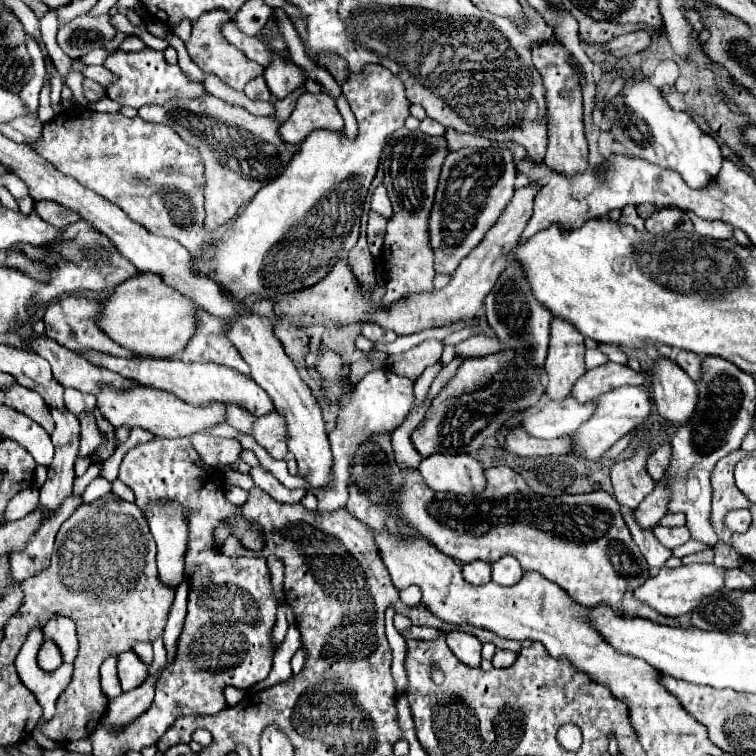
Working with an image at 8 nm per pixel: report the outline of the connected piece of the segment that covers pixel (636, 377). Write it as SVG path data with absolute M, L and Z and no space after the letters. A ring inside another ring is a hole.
M606 362L604 366L592 368L588 370L572 388L572 398L578 402L590 402L594 400L598 394L616 390L620 386L626 384L634 384L640 386L644 382L644 374L642 372L634 372L628 366L622 364L614 364L614 362Z

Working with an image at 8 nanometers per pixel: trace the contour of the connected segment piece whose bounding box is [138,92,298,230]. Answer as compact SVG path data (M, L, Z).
M204 94L194 100L170 100L162 106L142 106L138 116L146 122L160 122L172 126L174 132L194 146L204 162L204 208L206 228L216 230L240 214L240 210L254 198L254 194L274 176L278 176L298 146L282 142L278 134L280 122L272 118L260 118L232 106L212 94Z

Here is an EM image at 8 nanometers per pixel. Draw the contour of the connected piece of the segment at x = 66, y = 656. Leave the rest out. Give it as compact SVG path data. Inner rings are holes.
M53 616L43 628L44 639L51 639L62 652L64 663L73 663L78 653L75 623L64 616Z

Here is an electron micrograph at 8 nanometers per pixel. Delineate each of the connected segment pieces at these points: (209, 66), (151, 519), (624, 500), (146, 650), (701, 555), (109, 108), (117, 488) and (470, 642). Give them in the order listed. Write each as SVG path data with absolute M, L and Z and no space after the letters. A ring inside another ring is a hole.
M218 10L212 12L204 12L194 24L192 24L192 36L186 42L186 50L192 58L194 64L198 64L204 72L212 72L216 74L222 82L226 82L228 86L232 86L234 90L244 90L244 86L262 74L262 66L248 60L242 52L238 52L236 48L228 48L226 56L224 56L224 40L220 40L220 24L218 24Z
M154 502L154 504L148 504L146 506L146 512L144 512L146 520L148 520L148 526L152 530L152 536L156 540L156 546L158 546L158 574L160 574L160 580L168 586L178 586L184 578L184 554L186 554L186 548L188 548L188 526L184 526L184 522L180 520L184 514L180 514L180 508L176 502L166 502L166 504L160 504L160 502Z
M642 434L636 442L636 450L632 458L620 460L612 466L612 486L614 486L614 498L620 502L620 506L636 510L638 504L648 496L656 482L646 470L646 462L650 458L650 434Z
M136 642L132 646L132 650L140 656L140 660L144 660L146 664L152 662L152 644L150 642Z
M706 548L702 552L696 552L696 554L690 554L690 556L684 556L682 558L682 564L694 564L694 562L712 562L714 554L712 554L712 548Z
M106 96L106 98L100 98L100 100L90 102L88 108L90 108L90 110L96 110L96 112L118 112L118 110L120 110L120 104Z
M118 478L112 482L112 492L115 493L119 498L126 500L128 502L135 501L135 496L132 490L130 490L130 488L128 488Z
M450 632L446 634L446 644L450 646L450 650L454 652L454 656L464 662L470 668L478 668L482 662L482 644L478 642L478 638L474 638L468 632Z

